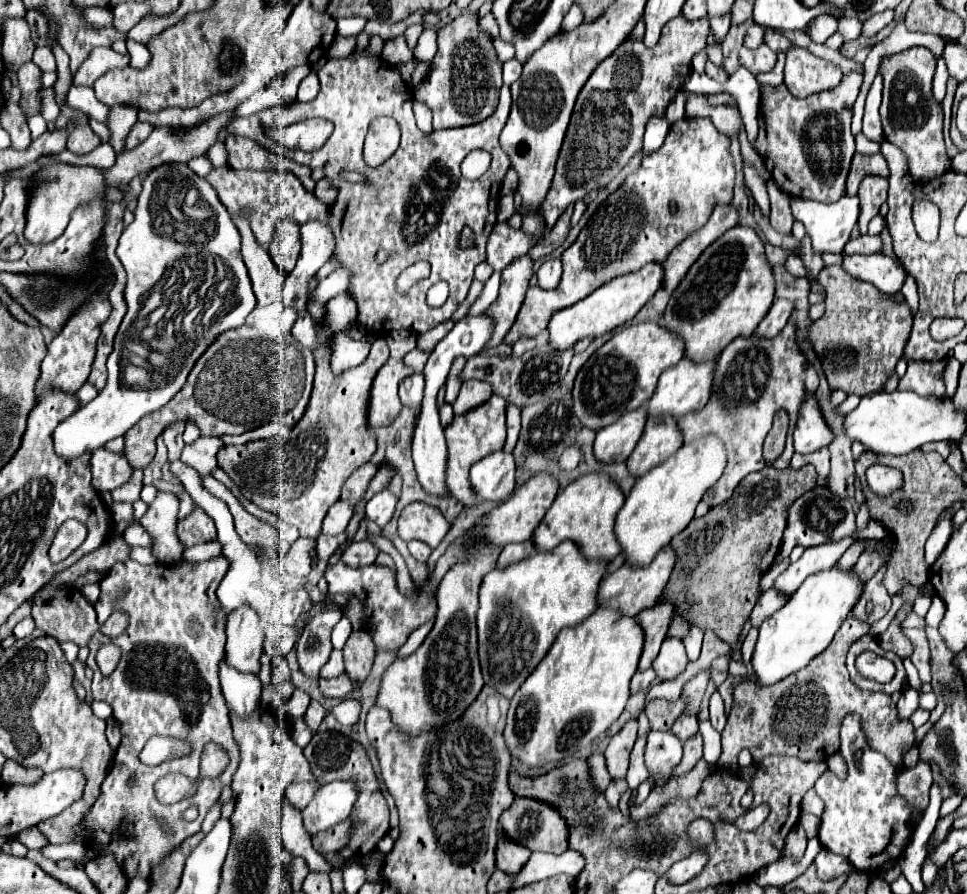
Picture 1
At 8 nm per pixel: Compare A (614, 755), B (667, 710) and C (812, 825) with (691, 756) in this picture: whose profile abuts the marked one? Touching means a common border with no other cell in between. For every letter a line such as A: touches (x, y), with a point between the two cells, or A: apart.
A: apart
B: apart
C: apart

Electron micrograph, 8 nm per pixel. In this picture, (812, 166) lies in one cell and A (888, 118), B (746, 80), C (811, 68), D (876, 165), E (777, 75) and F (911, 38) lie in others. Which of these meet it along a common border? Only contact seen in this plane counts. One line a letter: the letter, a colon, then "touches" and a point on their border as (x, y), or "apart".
A: apart
B: touches (757, 115)
C: touches (810, 94)
D: touches (848, 174)
E: touches (769, 85)
F: touches (853, 105)

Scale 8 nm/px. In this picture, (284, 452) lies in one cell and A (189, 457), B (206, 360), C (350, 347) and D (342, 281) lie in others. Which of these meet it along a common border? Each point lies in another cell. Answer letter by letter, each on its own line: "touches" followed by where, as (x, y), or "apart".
A: touches (217, 453)
B: touches (311, 389)
C: touches (352, 366)
D: touches (317, 301)

